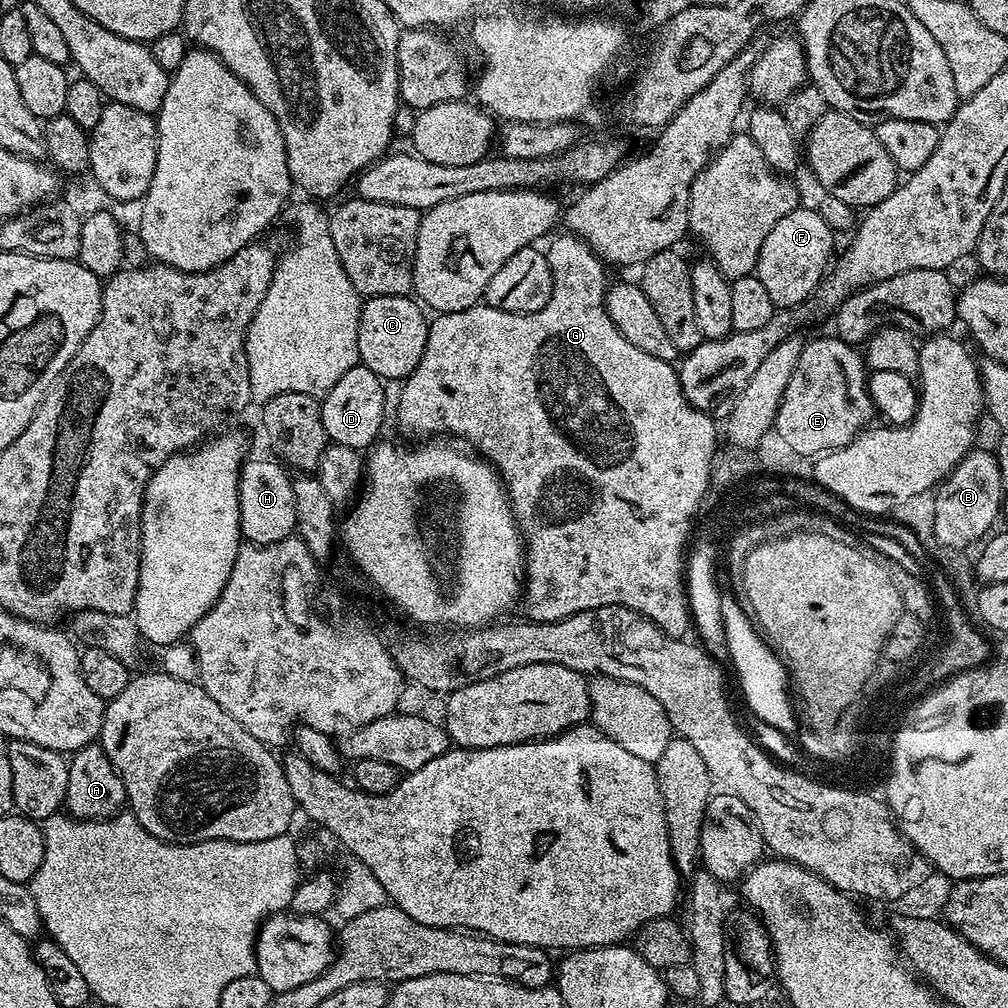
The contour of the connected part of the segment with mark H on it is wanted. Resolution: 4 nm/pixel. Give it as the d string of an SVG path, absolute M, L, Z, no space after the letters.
M248 458L240 470L240 535L250 544L273 544L296 530L292 476L272 460Z

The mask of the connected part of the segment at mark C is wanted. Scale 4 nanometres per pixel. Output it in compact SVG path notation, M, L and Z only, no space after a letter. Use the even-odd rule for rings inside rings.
M411 295L367 297L361 303L358 322L359 363L385 382L407 380L422 362L422 350L426 350L430 320L424 314L425 309Z

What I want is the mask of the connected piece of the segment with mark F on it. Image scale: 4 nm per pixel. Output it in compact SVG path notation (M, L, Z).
M807 206L795 208L793 212L786 214L786 218L778 221L774 230L766 234L766 242L762 242L762 250L758 250L754 274L762 282L762 286L766 286L777 308L803 304L806 297L815 292L826 276L824 263L833 259L832 239L833 230L826 226L826 222L822 222L820 211Z

